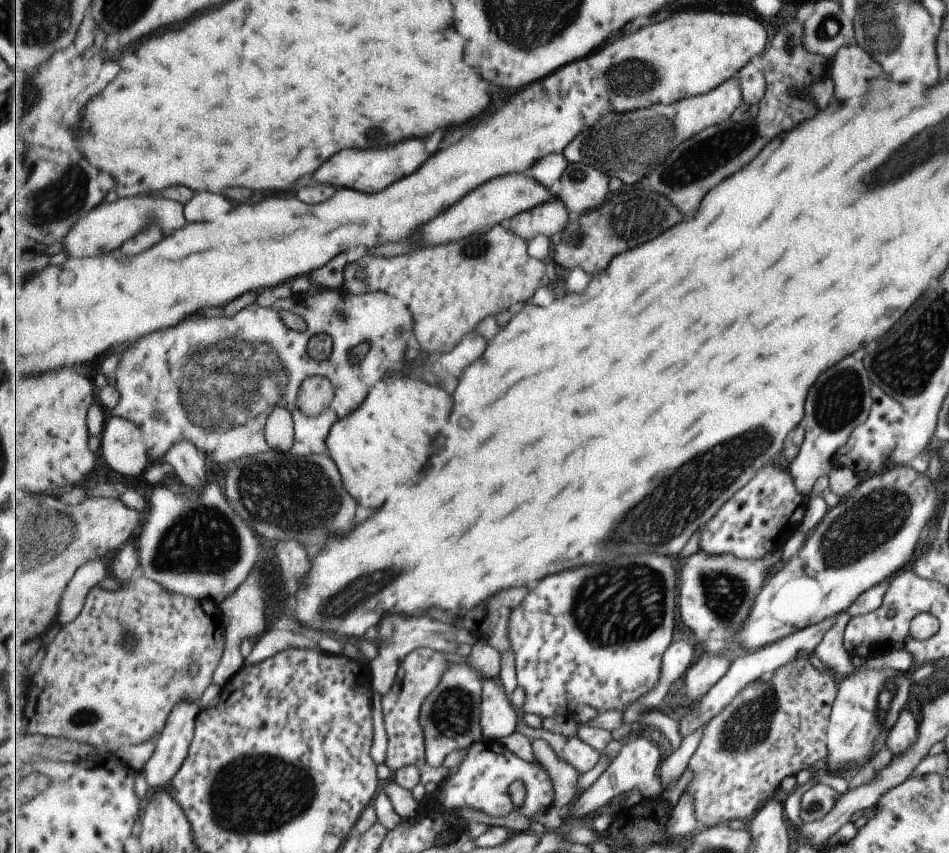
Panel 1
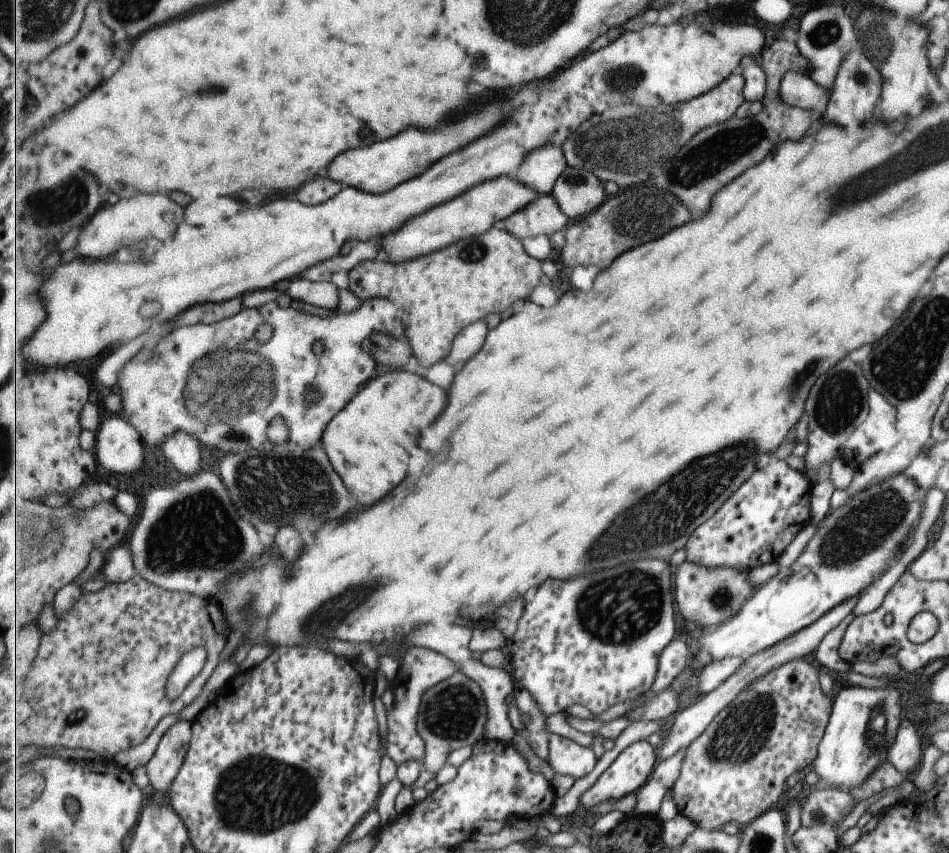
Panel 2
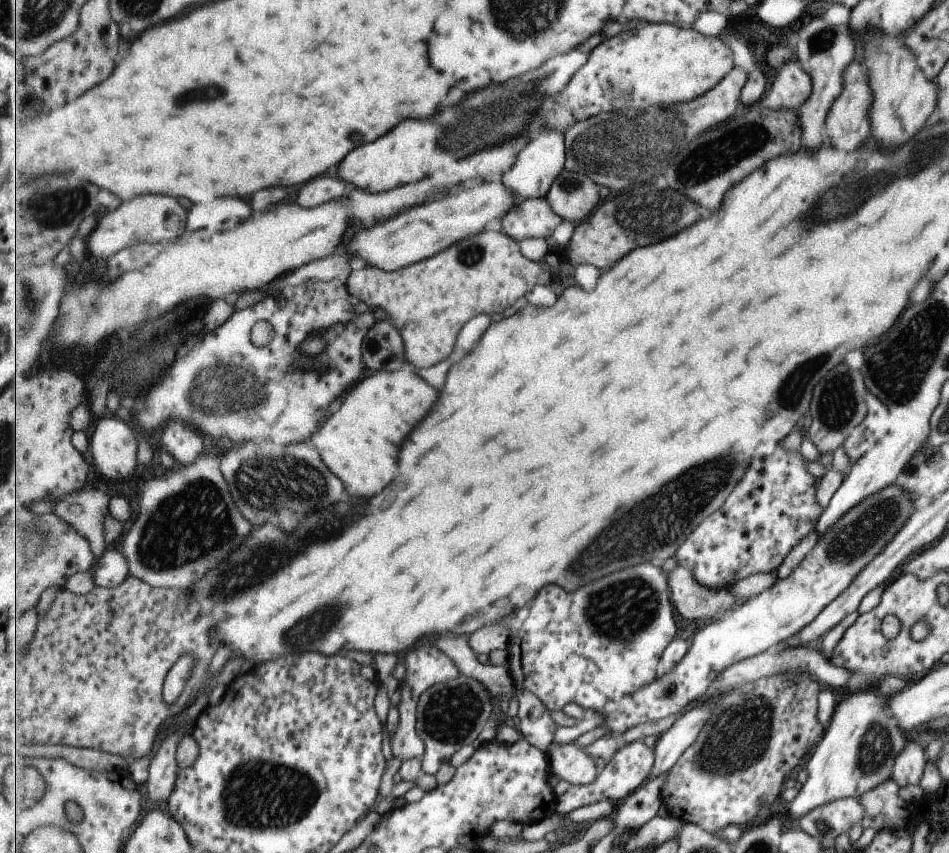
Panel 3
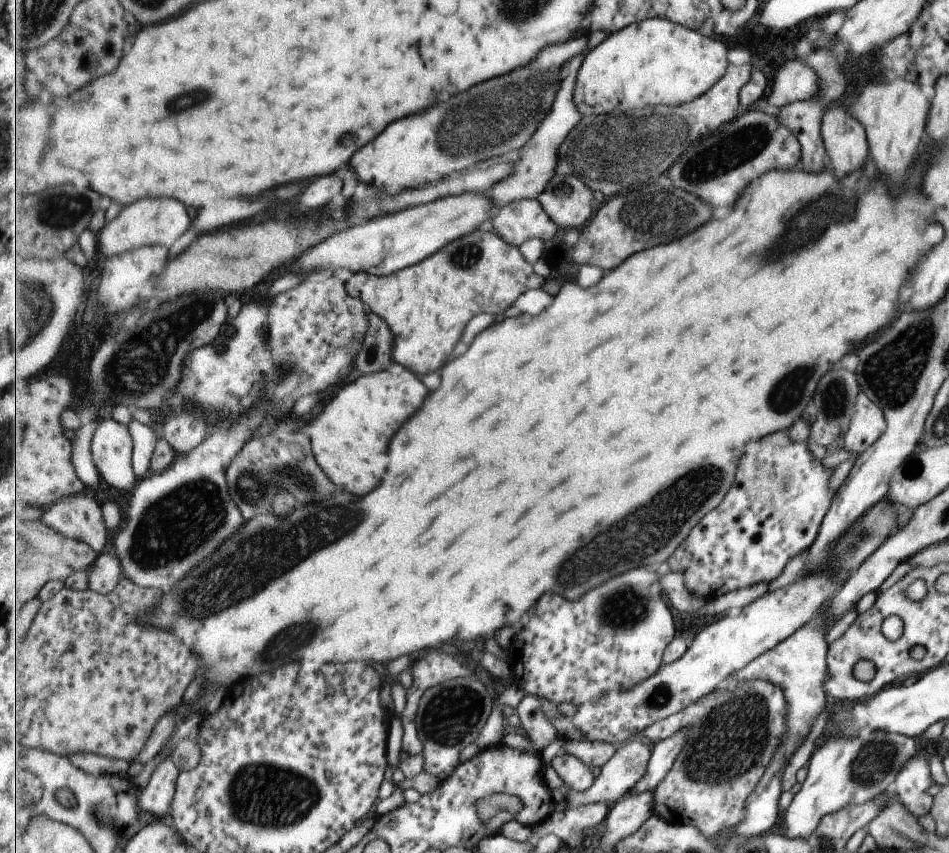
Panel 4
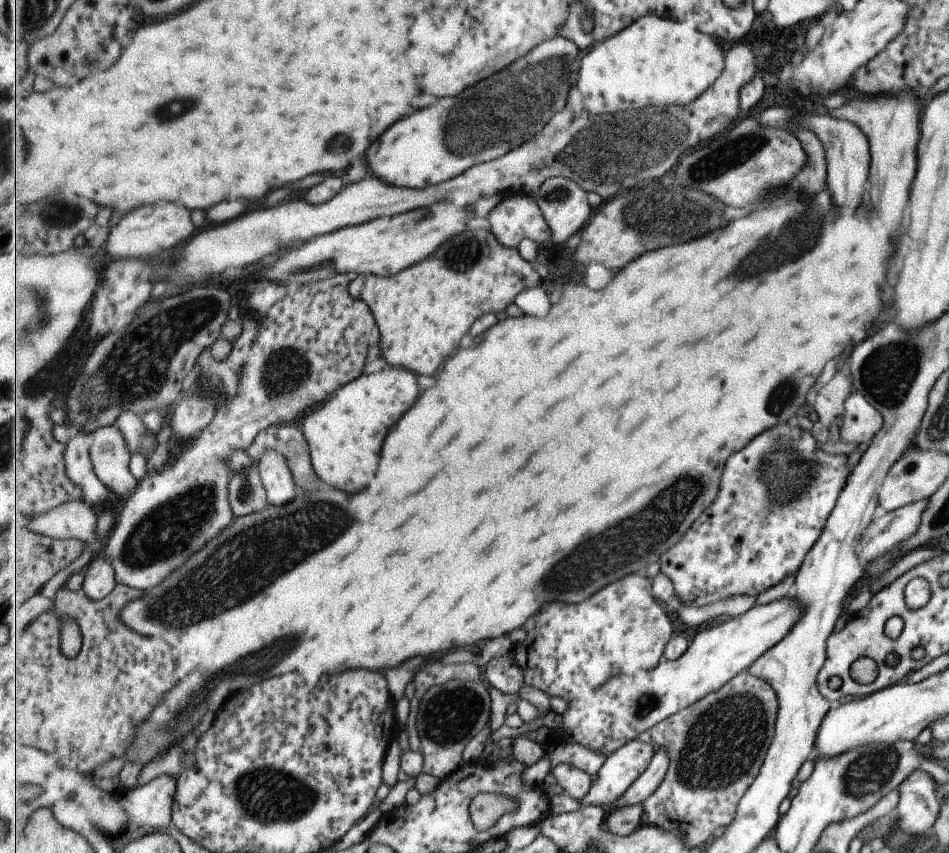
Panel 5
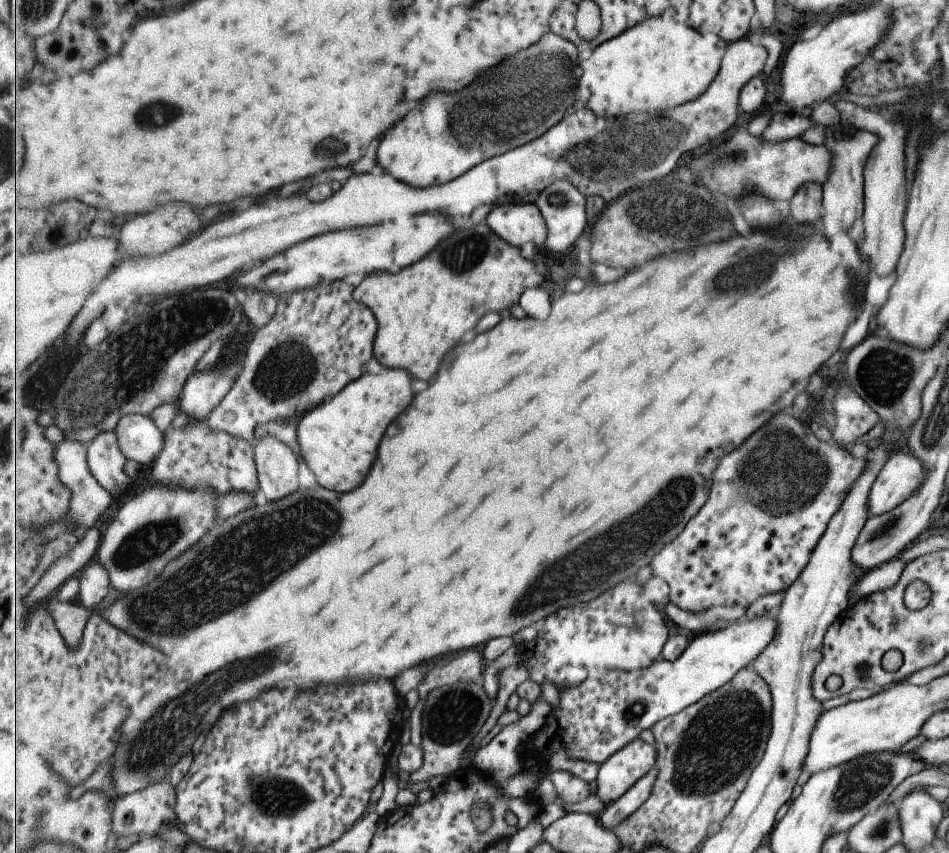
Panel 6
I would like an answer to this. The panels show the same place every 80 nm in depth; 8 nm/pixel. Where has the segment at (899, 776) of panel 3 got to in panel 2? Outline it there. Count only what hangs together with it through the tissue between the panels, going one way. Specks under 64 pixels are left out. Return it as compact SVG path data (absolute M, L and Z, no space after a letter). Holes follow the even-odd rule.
M902 717L895 732L895 738L889 746L887 759L889 764L906 777L919 768L922 758L920 739L917 737L911 722Z

